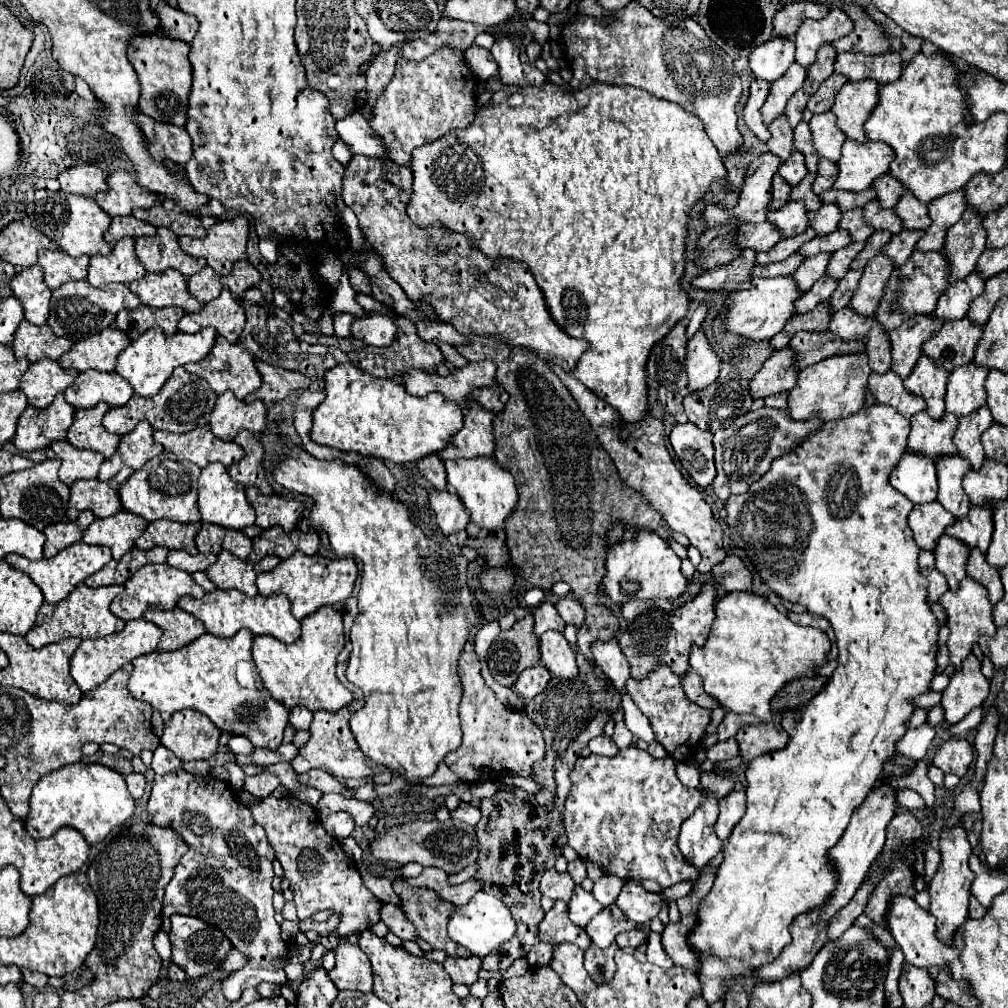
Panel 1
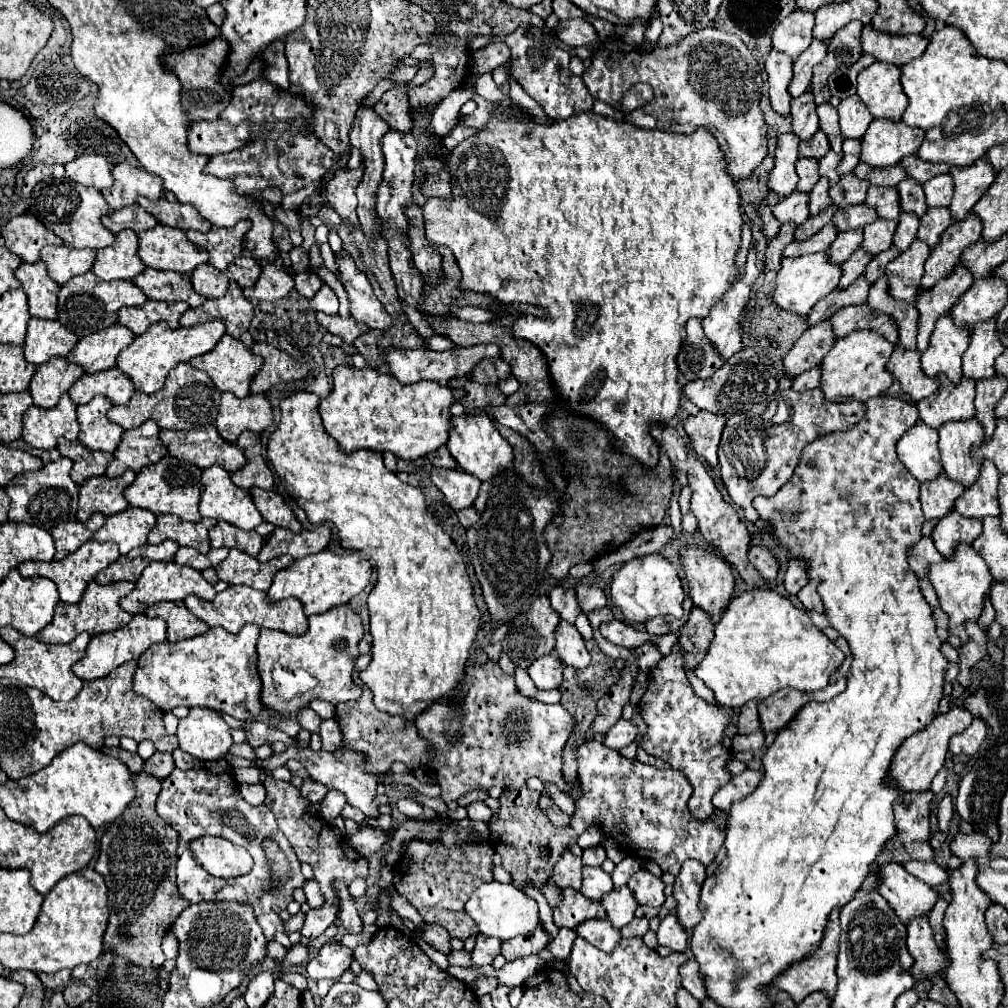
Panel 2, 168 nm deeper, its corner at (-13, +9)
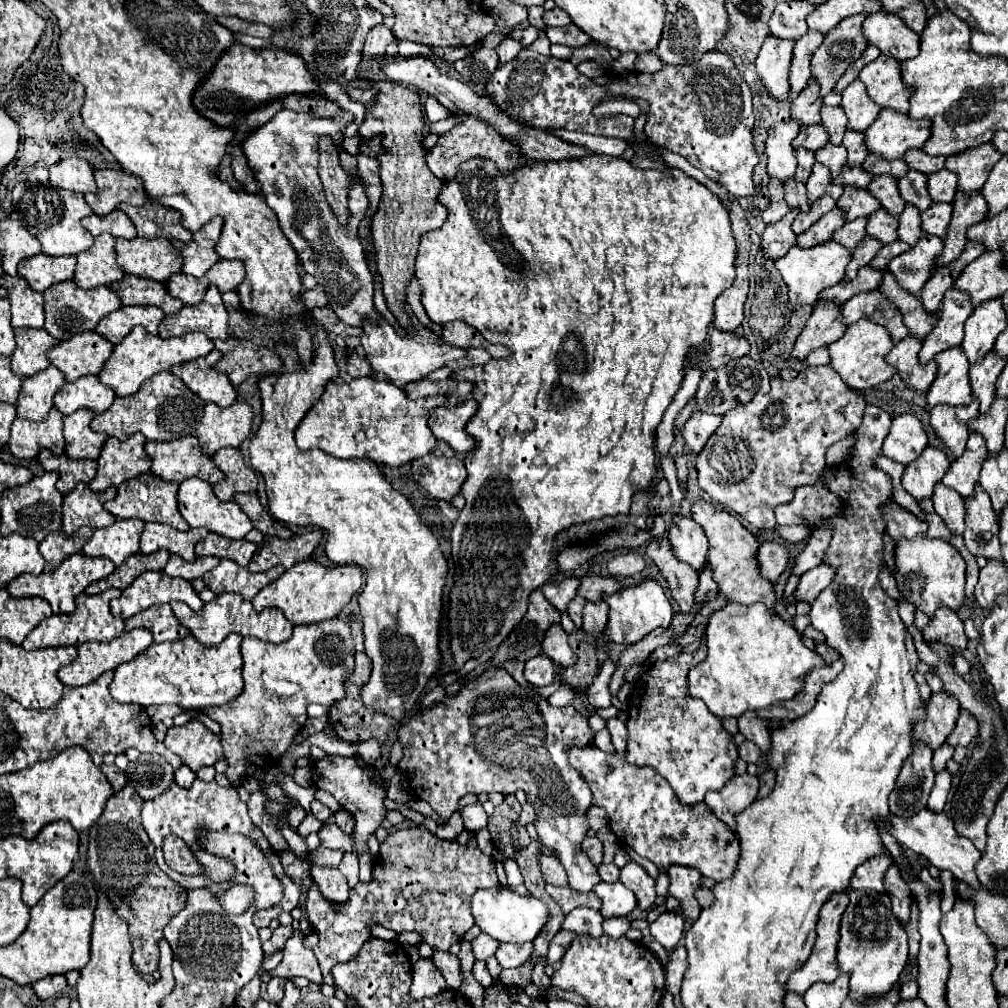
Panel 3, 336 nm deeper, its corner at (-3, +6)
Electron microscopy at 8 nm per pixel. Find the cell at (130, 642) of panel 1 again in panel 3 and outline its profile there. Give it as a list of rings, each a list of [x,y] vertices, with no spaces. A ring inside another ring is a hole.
[[[138,627],[138,629],[132,629],[132,631],[124,631],[120,637],[112,639],[110,643],[98,643],[98,641],[86,641],[78,647],[78,657],[62,667],[58,671],[58,677],[64,685],[70,685],[70,687],[80,687],[80,685],[88,685],[90,681],[94,681],[96,677],[100,677],[104,671],[108,669],[116,669],[120,663],[126,663],[130,659],[134,659],[138,653],[142,653],[150,643],[152,643],[152,633],[144,627]]]

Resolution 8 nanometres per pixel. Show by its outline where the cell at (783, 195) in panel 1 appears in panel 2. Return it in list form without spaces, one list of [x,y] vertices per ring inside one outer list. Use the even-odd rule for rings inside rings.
[[[800,158],[796,162],[796,172],[800,176],[798,190],[804,190],[804,192],[810,192],[814,188],[814,184],[818,182],[818,178],[820,178],[816,158]]]

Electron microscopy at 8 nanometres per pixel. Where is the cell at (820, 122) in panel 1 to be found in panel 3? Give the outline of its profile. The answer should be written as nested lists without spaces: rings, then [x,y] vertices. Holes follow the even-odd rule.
[[[860,79],[852,81],[844,89],[840,107],[844,109],[844,113],[848,117],[848,129],[852,129],[852,131],[868,129],[868,125],[872,125],[872,121],[876,119],[876,113],[880,113],[880,109],[876,109],[876,105],[872,105],[872,101],[868,101],[866,89]]]

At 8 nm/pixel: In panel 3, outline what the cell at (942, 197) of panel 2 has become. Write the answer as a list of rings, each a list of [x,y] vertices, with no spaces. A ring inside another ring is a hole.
[[[942,169],[940,173],[932,173],[928,175],[928,193],[930,199],[934,203],[942,203],[942,201],[952,201],[956,195],[956,175],[948,173],[946,169]]]

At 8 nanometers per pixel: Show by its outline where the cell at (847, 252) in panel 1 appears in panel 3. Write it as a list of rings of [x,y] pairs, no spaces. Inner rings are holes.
[[[878,209],[876,213],[868,215],[868,223],[866,223],[866,233],[880,241],[882,245],[888,245],[892,241],[896,241],[896,225],[898,225],[898,217],[892,217],[888,213],[884,213],[884,209]]]

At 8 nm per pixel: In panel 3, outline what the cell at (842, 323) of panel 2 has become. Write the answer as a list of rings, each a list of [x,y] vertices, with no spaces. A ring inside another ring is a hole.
[[[880,291],[860,293],[860,295],[852,297],[850,301],[846,301],[840,307],[840,311],[842,311],[842,323],[846,327],[864,317],[864,319],[870,319],[870,321],[886,327],[892,343],[898,343],[900,339],[904,339],[908,335],[908,329],[904,329],[900,311],[892,303],[888,303],[888,299],[884,295],[880,295]]]

